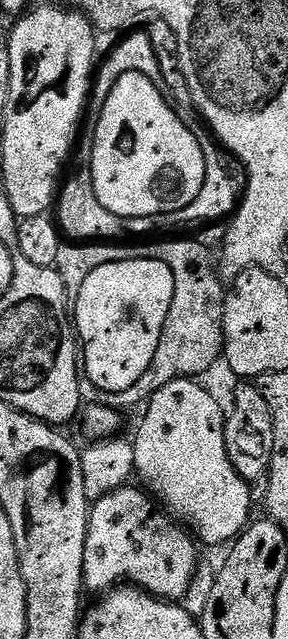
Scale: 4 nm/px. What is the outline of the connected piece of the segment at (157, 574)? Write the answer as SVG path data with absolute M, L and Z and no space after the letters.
M134 487L117 488L115 492L99 495L93 501L90 510L88 542L86 543L86 588L89 591L98 592L97 594L105 594L123 582L141 582L147 591L163 598L182 598L178 596L184 595L189 590L190 583L195 583L198 574L200 567L199 541L192 535L191 529L185 523L175 519L145 487L143 487L144 489Z

